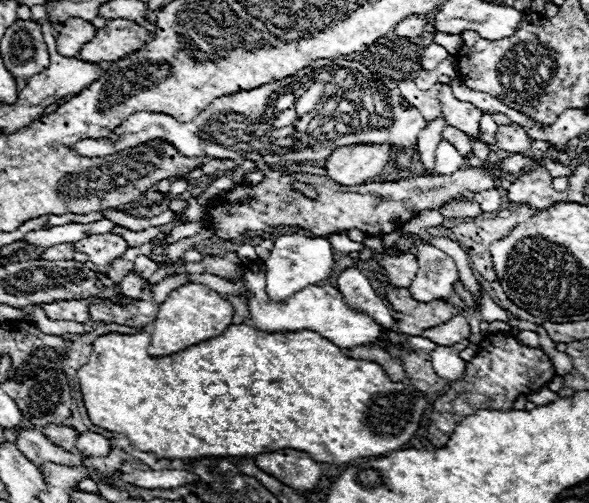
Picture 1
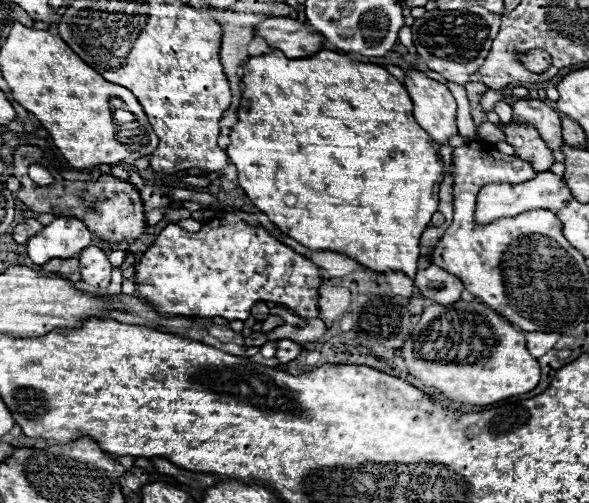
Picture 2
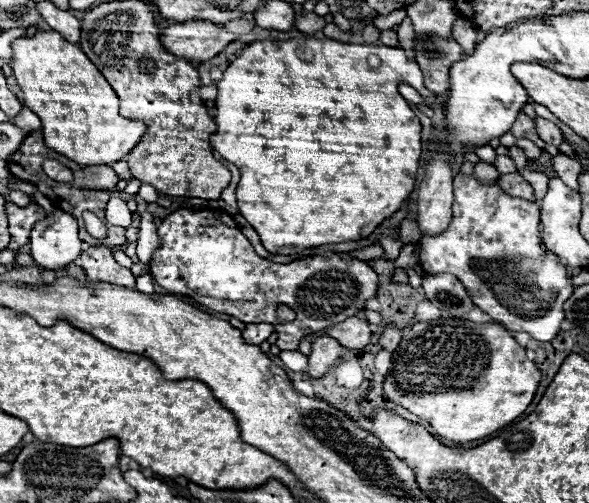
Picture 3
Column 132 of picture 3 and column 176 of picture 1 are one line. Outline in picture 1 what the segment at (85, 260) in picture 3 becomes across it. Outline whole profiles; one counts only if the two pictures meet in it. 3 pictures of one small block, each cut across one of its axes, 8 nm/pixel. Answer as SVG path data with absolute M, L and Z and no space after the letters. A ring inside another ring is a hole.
M178 274L178 276L170 276L170 278L162 280L160 284L156 284L156 288L154 288L154 300L156 300L158 304L162 304L176 286L186 284L186 278L188 278L188 274Z

